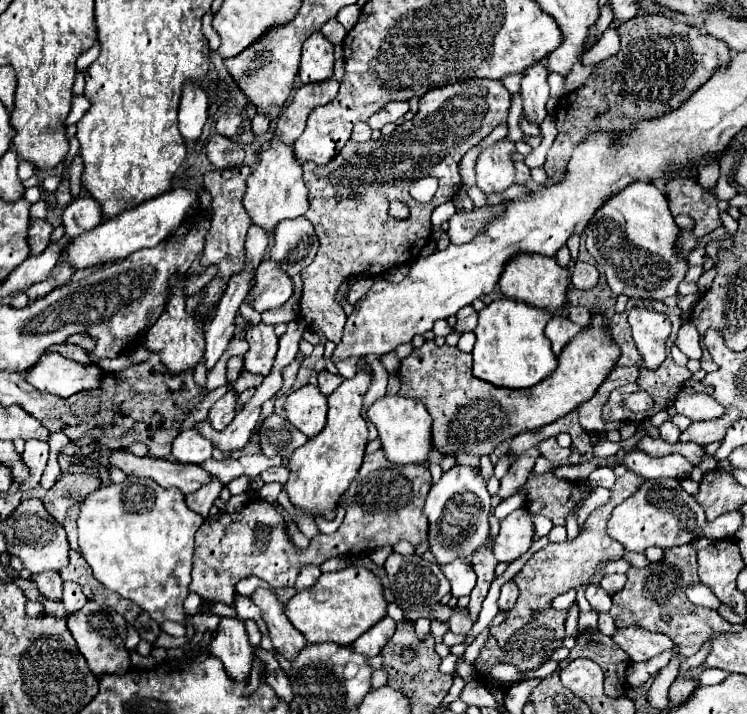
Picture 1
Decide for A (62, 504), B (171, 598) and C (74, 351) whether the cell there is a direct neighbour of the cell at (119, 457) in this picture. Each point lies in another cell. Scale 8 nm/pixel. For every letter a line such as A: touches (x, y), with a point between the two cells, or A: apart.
A: apart
B: touches (158, 483)
C: apart

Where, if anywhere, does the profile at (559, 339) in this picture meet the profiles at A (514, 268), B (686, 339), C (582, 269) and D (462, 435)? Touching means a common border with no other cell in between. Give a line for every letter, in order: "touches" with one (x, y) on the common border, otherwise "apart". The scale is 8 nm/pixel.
A: touches (559, 316)
B: apart
C: apart
D: touches (569, 341)

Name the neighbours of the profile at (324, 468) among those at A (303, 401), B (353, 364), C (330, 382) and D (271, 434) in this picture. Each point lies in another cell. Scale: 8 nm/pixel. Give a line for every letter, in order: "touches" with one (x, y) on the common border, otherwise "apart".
A: touches (326, 419)
B: touches (354, 375)
C: touches (335, 388)
D: touches (298, 447)

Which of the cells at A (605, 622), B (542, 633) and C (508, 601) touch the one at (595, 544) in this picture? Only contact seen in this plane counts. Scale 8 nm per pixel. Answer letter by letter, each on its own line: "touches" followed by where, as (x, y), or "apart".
A: apart
B: touches (517, 630)
C: touches (518, 593)

